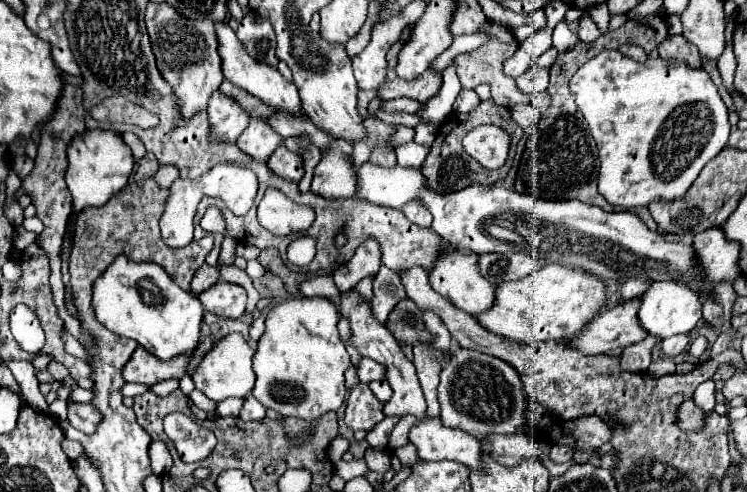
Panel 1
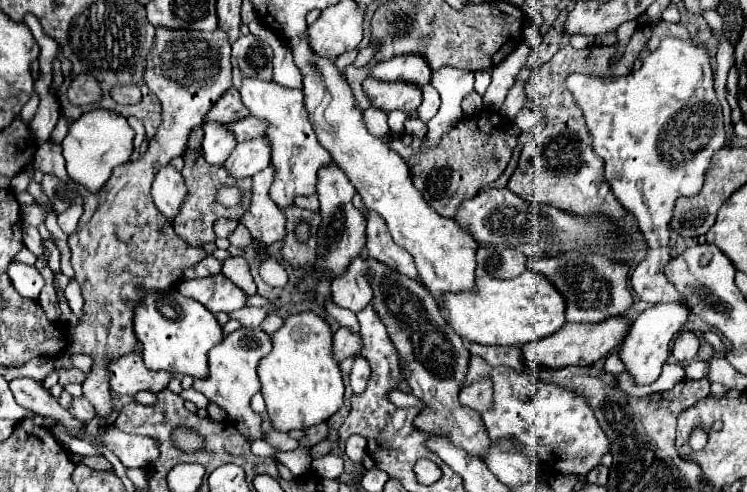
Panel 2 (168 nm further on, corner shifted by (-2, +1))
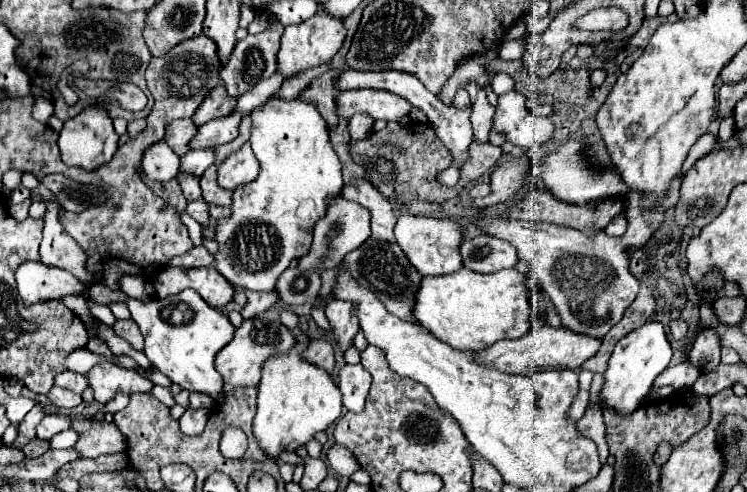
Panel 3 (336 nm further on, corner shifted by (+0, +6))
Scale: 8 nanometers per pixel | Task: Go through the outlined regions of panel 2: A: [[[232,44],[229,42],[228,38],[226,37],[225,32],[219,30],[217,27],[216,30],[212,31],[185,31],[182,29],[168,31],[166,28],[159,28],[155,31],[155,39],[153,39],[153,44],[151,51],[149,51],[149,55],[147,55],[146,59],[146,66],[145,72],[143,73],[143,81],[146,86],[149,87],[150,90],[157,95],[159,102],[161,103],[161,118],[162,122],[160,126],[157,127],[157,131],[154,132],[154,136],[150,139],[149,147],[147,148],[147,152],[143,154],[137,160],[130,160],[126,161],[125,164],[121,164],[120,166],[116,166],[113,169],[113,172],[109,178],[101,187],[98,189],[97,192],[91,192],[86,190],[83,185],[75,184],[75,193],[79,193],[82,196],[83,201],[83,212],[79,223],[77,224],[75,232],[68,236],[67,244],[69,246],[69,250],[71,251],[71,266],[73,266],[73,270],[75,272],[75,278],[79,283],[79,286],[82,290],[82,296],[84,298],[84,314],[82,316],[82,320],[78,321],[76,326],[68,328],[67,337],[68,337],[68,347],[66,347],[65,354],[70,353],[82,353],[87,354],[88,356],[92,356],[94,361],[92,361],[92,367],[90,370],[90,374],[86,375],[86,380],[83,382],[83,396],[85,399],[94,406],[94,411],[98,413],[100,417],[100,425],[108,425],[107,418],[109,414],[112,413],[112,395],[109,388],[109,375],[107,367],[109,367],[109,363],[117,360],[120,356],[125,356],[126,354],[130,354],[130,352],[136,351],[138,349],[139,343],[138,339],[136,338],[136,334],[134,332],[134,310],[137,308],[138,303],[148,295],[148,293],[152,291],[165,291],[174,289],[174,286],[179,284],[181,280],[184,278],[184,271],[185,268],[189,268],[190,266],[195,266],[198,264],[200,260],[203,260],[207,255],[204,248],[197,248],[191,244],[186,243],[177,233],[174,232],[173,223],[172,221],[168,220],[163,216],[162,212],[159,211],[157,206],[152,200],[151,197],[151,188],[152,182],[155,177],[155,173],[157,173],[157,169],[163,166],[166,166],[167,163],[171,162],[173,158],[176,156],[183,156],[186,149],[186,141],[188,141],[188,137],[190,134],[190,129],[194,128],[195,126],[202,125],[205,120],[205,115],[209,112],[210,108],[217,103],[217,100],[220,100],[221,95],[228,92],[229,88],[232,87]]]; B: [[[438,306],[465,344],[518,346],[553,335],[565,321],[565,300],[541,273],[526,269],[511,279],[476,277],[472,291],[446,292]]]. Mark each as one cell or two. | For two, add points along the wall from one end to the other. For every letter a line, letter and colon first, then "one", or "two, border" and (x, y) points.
A: one
B: one

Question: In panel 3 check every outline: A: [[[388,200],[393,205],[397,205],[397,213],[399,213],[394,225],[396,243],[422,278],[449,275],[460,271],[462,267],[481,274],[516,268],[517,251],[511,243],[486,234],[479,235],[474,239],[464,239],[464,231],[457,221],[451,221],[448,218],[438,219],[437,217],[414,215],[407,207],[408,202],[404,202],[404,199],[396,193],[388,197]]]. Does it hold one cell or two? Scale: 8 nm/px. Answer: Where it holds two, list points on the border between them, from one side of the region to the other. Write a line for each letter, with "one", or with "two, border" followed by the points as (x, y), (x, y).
A: two, border (464, 239), (459, 245), (459, 254), (464, 266)

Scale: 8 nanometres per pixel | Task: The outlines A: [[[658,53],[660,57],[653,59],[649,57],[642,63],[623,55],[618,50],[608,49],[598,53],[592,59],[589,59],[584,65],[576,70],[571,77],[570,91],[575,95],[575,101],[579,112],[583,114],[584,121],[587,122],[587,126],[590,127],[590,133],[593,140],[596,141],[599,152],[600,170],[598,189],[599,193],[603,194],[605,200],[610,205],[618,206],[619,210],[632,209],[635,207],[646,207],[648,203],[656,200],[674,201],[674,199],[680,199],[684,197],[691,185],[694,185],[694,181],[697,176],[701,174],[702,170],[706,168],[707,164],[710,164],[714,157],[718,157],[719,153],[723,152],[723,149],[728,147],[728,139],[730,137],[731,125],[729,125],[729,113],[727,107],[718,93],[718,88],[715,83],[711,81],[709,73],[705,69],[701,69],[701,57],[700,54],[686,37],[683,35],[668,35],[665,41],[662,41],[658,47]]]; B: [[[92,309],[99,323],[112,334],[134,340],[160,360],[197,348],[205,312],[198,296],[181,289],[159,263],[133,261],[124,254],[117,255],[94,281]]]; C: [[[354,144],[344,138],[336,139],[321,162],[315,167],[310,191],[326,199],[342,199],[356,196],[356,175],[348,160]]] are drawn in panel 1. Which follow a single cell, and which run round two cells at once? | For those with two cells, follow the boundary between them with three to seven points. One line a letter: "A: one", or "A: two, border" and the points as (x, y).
A: two, border (660, 57), (682, 60), (694, 68), (700, 68)
B: one
C: one

